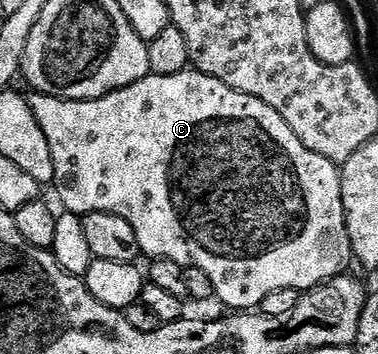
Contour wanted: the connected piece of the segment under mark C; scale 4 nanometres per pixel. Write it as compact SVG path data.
M188 70L172 76L152 76L148 74L144 80L133 82L133 86L125 86L121 90L111 92L96 100L62 100L56 96L47 96L43 92L32 91L27 96L29 106L41 126L45 130L45 142L49 142L49 154L53 158L53 189L59 195L62 207L74 216L88 216L90 212L117 214L133 226L133 234L137 234L140 253L151 260L169 260L177 262L184 269L197 267L205 270L211 282L218 302L228 304L231 310L255 310L259 303L273 290L289 290L296 288L302 294L324 284L326 280L340 275L347 263L352 263L351 243L347 229L347 211L343 205L341 194L341 168L329 158L321 158L321 154L313 154L285 126L285 118L273 110L273 106L265 106L257 98L249 94L241 94L225 82L204 72Z

